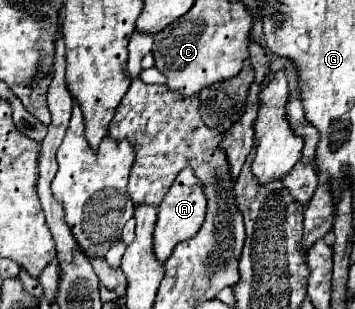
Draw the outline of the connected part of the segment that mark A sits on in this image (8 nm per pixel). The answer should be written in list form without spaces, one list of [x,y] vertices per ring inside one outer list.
[[[183,169],[177,179],[173,181],[171,189],[167,191],[163,203],[159,205],[159,217],[157,217],[157,225],[155,225],[155,255],[157,259],[163,263],[167,261],[167,257],[171,255],[171,249],[175,249],[175,245],[179,241],[187,241],[191,237],[195,237],[195,233],[201,229],[203,221],[205,221],[205,211],[207,211],[207,203],[205,203],[205,193],[203,193],[203,185],[201,181],[195,177],[193,169]]]

